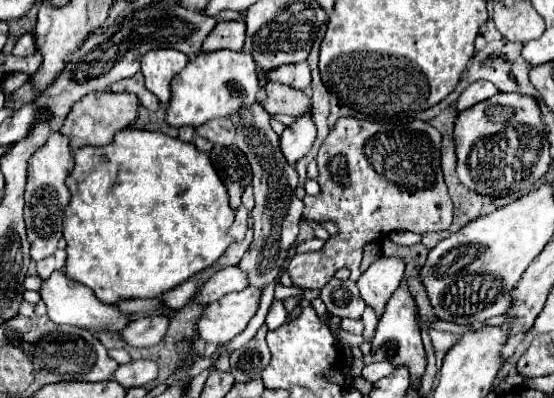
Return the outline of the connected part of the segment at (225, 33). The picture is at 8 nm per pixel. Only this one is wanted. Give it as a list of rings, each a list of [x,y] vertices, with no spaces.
[[[244,17],[236,21],[220,21],[212,29],[212,33],[204,39],[200,53],[220,51],[220,49],[240,51],[242,45],[244,45]]]

